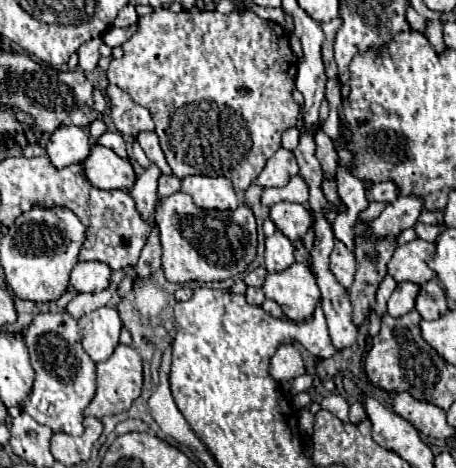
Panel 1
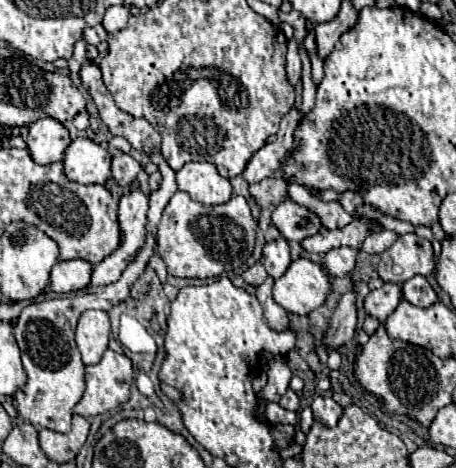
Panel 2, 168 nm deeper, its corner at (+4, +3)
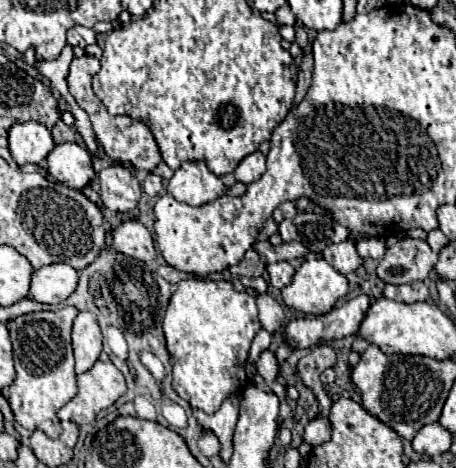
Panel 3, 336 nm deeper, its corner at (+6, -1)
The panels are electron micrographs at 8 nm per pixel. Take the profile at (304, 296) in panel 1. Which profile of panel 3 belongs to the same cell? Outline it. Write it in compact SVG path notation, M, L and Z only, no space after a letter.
M308 258L294 274L290 286L282 288L286 306L304 314L328 314L334 304L348 294L348 280L324 258Z

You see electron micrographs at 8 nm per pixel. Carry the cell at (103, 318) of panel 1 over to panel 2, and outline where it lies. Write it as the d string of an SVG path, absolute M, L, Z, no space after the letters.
M86 310L76 328L76 344L82 352L84 364L98 364L102 354L108 350L110 340L110 318L104 310Z

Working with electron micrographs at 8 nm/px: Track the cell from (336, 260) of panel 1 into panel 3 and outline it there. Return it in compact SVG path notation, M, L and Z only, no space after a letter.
M344 240L344 242L338 242L338 244L330 244L324 252L322 252L322 258L334 266L338 272L342 274L348 274L348 272L354 272L362 266L362 258L358 256L356 252L356 244L352 240Z

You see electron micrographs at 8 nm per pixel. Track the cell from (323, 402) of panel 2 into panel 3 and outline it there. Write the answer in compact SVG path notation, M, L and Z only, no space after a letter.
M314 418L310 420L310 424L306 426L306 432L304 432L304 442L310 444L310 446L320 446L324 442L330 440L330 422L328 418Z

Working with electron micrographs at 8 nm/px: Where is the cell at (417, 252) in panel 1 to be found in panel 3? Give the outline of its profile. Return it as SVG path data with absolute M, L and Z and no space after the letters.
M402 238L386 250L378 264L378 278L388 284L410 284L426 280L434 268L438 256L424 240Z

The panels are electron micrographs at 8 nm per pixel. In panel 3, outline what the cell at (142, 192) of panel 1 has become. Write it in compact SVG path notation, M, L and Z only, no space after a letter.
M126 220L114 228L114 250L132 256L142 262L152 262L156 258L154 242L150 232L138 220Z

